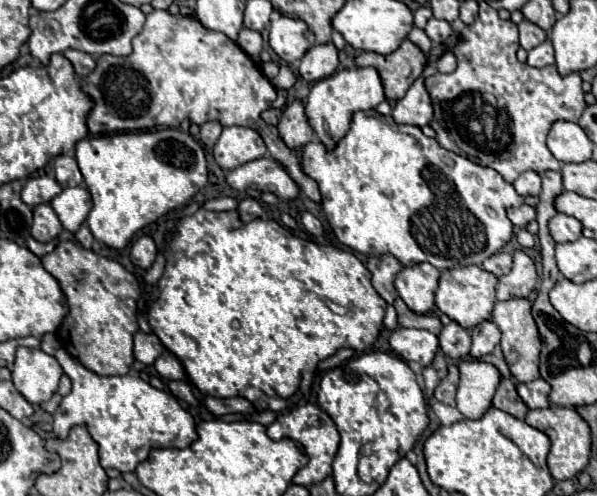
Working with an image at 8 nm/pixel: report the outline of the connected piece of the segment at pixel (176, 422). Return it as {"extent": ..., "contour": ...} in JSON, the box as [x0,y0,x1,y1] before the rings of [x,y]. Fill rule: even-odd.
{"extent":[54,349,198,473],"contour":[[[58,349],[56,355],[64,373],[72,379],[72,389],[54,413],[56,437],[68,437],[68,425],[88,425],[90,437],[98,443],[100,465],[112,467],[120,473],[134,471],[154,447],[178,447],[184,449],[198,439],[192,415],[180,407],[174,395],[158,391],[150,383],[134,375],[102,377],[86,369],[66,349]]]}

